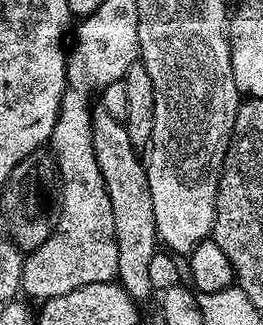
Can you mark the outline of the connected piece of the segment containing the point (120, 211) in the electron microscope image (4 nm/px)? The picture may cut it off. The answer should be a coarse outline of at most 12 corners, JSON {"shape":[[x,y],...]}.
{"shape":[[93,110],[117,284],[142,303],[160,249],[146,167],[123,122]]}

